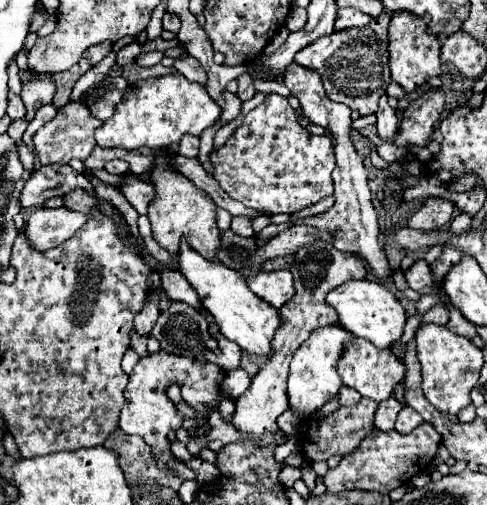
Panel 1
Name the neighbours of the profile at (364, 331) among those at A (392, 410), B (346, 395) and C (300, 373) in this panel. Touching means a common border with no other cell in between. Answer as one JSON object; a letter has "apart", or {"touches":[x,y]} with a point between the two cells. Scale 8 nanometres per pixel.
{"A":"apart","B":"apart","C":{"touches":[345,329]}}

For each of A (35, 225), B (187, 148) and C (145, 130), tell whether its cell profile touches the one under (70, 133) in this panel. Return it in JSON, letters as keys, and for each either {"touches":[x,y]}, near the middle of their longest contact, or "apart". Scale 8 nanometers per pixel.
{"A":"apart","B":"apart","C":{"touches":[94,133]}}

